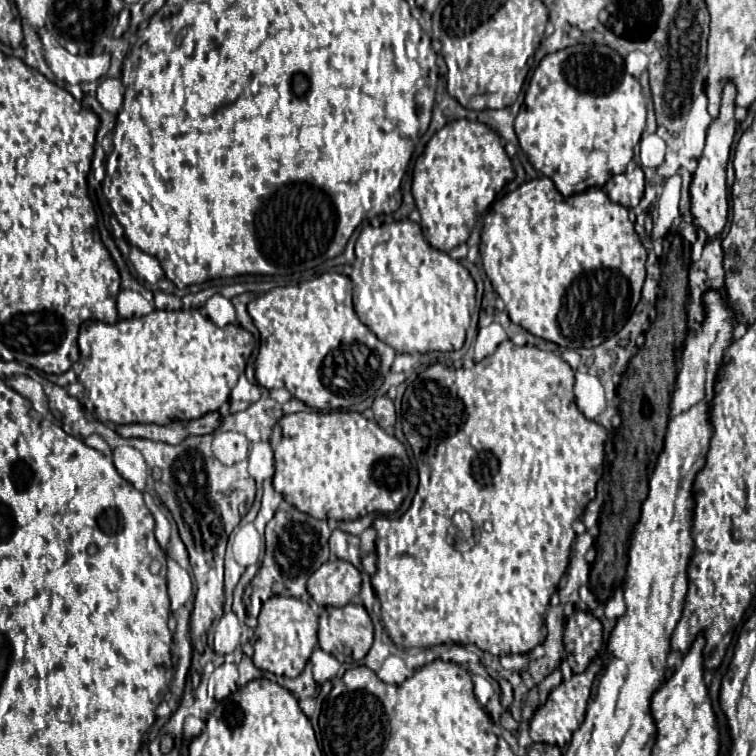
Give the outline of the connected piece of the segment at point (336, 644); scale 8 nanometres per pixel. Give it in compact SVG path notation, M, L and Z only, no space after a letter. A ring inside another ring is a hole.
M349 603L345 607L325 607L319 613L319 647L341 663L355 663L361 661L373 643L373 623L363 605Z

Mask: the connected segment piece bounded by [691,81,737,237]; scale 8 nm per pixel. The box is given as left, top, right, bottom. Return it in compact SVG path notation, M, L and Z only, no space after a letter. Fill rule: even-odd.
M727 81L723 89L723 99L721 99L721 111L719 117L711 121L709 131L707 131L707 143L703 149L703 155L699 157L699 167L693 175L691 181L691 213L695 219L695 225L705 229L709 237L719 237L719 233L725 227L727 213L729 213L729 203L727 203L727 183L725 183L725 169L729 161L729 151L731 143L735 137L737 121L735 121L735 83Z

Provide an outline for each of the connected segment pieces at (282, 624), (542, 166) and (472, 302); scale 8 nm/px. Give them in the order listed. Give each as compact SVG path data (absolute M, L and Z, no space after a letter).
M273 595L269 601L263 603L259 613L259 625L255 627L255 655L253 663L275 675L297 677L313 649L317 647L317 615L313 613L311 605L295 599L295 597L281 597Z
M573 45L573 47L565 47L565 49L557 51L557 53L547 55L547 57L539 63L539 67L535 69L535 73L533 73L533 77L531 77L531 83L529 83L529 89L527 89L527 93L525 93L525 103L523 103L517 119L515 119L515 133L517 133L517 139L519 139L521 149L523 149L523 151L527 153L527 157L529 157L531 165L533 165L539 173L543 173L545 177L549 177L549 179L555 183L557 191L559 191L563 197L569 197L569 195L575 195L575 193L583 193L585 189L591 189L591 187L603 187L609 177L619 175L619 173L625 173L627 165L629 165L631 159L633 159L633 149L635 149L635 145L639 143L641 133L643 133L643 129L645 129L645 117L647 117L647 99L645 99L645 95L643 95L643 91L641 91L639 80L625 71L623 57L621 57L619 53L615 53L611 47L607 47L607 45Z
M403 219L403 221L395 221L391 225L379 225L379 227L371 227L367 225L357 243L355 243L355 263L353 263L353 273L351 273L351 281L353 281L353 303L355 303L355 313L359 315L359 319L387 345L391 345L397 353L427 353L427 351L457 351L463 347L465 343L465 331L469 329L469 321L471 321L471 315L476 311L476 299L475 293L475 281L473 277L469 275L469 271L457 261L457 259L451 259L445 251L439 251L439 249L433 249L423 233L421 233L421 225L411 221L411 219Z

